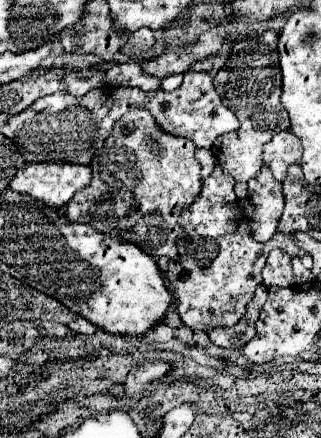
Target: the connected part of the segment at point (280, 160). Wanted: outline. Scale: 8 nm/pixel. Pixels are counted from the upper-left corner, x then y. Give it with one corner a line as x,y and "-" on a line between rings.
289,130
279,132
273,136
273,140
269,144
265,144
265,164
271,168
273,176
283,182
287,176
287,168
291,164
297,164
301,160
303,154
303,146
301,140
291,134

